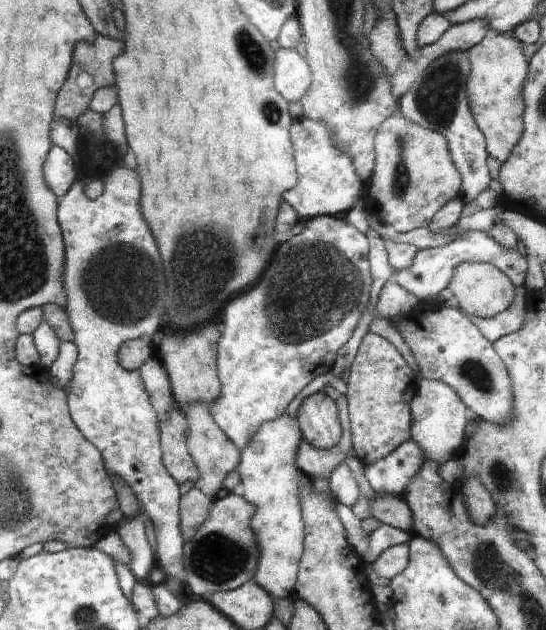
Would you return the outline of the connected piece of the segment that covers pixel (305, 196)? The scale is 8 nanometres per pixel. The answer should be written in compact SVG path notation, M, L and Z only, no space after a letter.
M299 117L297 128L293 128L292 146L297 148L296 172L301 172L301 184L285 192L285 202L295 210L299 218L311 220L327 214L339 214L341 198L359 198L361 182L352 157L337 148L333 130L327 124Z

